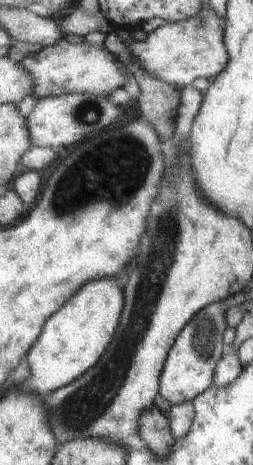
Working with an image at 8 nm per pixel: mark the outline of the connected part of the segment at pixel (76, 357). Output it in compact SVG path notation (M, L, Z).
M116 278L91 280L53 317L48 318L43 334L27 353L31 386L37 395L69 386L93 368L110 348L125 308L125 291Z

